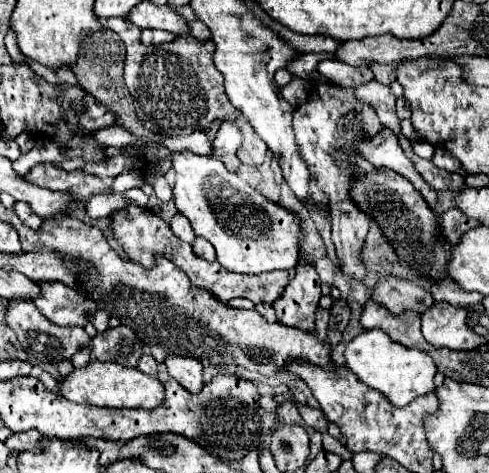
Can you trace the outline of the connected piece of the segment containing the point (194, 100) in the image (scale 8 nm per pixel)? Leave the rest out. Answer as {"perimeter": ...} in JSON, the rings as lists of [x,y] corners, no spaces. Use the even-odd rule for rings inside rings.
{"perimeter":[[[107,17],[105,25],[113,29],[127,47],[125,57],[125,85],[135,99],[135,111],[139,123],[161,135],[191,133],[193,129],[207,129],[213,119],[231,119],[243,123],[239,129],[245,133],[245,143],[239,157],[245,165],[261,165],[267,153],[265,141],[253,133],[253,127],[243,119],[241,111],[231,105],[223,89],[221,71],[213,65],[215,45],[213,41],[197,41],[191,35],[177,37],[171,43],[147,47],[139,41],[139,29],[125,17]],[[191,129],[191,131],[189,131]]]}

